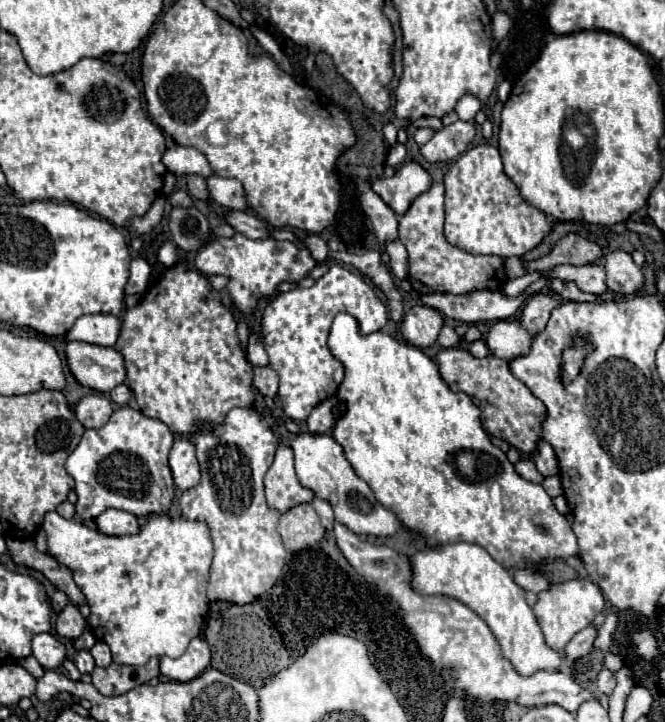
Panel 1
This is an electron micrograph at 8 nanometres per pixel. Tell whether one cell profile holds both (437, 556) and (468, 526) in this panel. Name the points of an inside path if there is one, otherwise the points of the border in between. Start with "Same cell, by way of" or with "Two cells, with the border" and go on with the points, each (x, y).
Two cells, with the border (425, 546), (433, 547), (457, 542), (478, 544), (487, 550), (497, 562), (511, 570)

